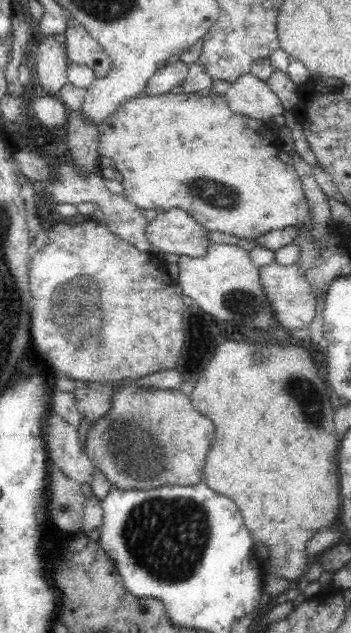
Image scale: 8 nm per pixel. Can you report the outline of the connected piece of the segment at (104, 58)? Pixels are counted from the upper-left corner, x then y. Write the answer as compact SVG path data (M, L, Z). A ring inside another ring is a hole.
M76 19L68 20L63 42L69 62L88 66L96 78L106 77L112 70L110 57L102 50L97 40Z

